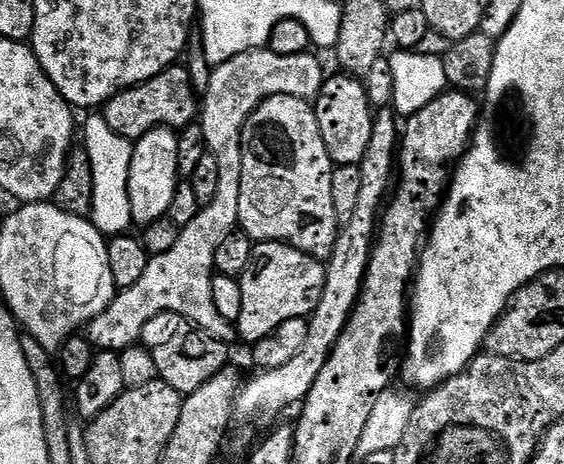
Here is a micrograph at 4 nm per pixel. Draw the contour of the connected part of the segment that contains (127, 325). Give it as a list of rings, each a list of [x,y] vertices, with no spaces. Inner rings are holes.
[[[253,50],[231,56],[226,62],[211,69],[209,88],[202,95],[202,111],[199,113],[198,123],[204,129],[207,151],[218,162],[218,194],[214,194],[212,204],[201,207],[194,222],[180,228],[179,244],[170,246],[166,254],[151,257],[146,266],[146,274],[142,274],[142,278],[138,278],[134,286],[117,291],[107,310],[88,321],[86,338],[92,343],[93,349],[121,353],[125,348],[133,347],[139,341],[136,339],[147,326],[148,320],[154,319],[159,312],[173,312],[174,315],[197,324],[201,328],[197,329],[213,340],[231,341],[231,336],[234,336],[233,325],[222,318],[218,310],[214,310],[214,294],[210,294],[214,268],[209,257],[214,251],[213,246],[222,242],[222,238],[226,238],[237,227],[240,218],[240,135],[249,114],[266,98],[293,96],[311,101],[320,93],[326,71],[312,55],[311,51],[302,54],[274,54],[267,50]],[[188,247],[200,248],[189,264],[186,257],[180,256],[180,251]]]

